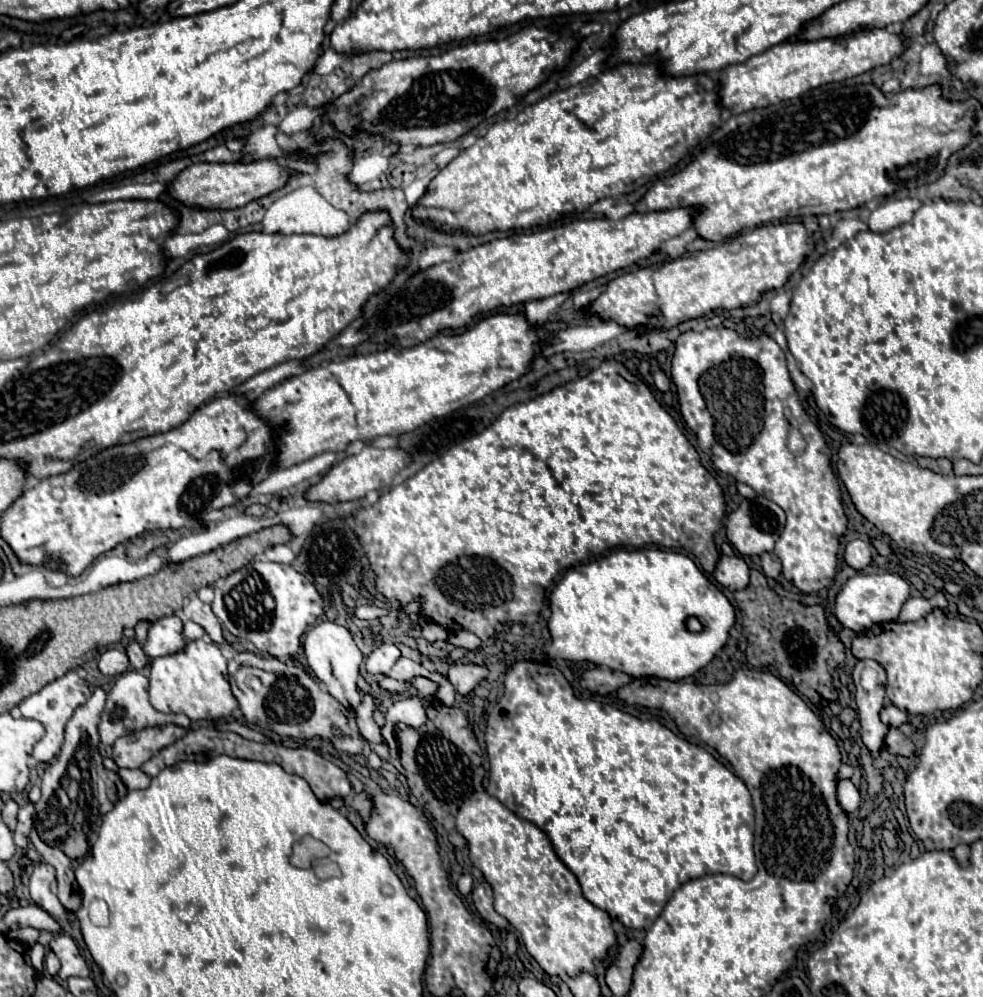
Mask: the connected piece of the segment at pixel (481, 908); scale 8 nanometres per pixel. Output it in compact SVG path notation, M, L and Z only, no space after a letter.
M484 881L484 883L478 883L478 885L472 889L472 899L474 899L474 905L476 905L479 915L485 922L496 925L496 927L500 927L500 929L510 927L510 923L508 923L502 915L498 915L498 913L494 911L494 907L492 907L492 903L494 903L492 887L490 887L486 881Z

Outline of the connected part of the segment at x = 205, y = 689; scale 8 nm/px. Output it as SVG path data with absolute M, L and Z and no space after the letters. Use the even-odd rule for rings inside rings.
M188 641L186 651L152 659L150 665L150 701L152 707L162 713L184 713L192 721L216 721L230 717L238 709L238 701L230 691L226 657L217 644L204 641Z

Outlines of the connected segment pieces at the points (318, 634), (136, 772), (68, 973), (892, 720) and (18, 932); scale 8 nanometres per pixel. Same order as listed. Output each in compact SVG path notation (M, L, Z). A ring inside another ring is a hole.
M322 621L314 625L306 635L304 635L304 653L308 659L308 665L316 673L316 677L328 687L328 693L338 699L342 705L358 705L360 703L360 691L356 687L356 679L360 675L360 663L362 663L362 653L354 643L352 633L334 623L334 621Z
M120 769L118 775L128 789L146 789L150 785L150 777L142 769Z
M54 935L50 941L50 949L56 953L56 957L62 963L60 973L58 973L58 977L62 981L66 981L68 977L88 977L88 973L90 973L88 965L82 959L82 955L70 935Z
M886 705L880 711L880 719L890 727L900 727L902 723L906 723L906 713L900 711L896 705Z
M26 927L26 929L12 929L8 935L10 935L12 939L16 939L16 941L22 941L22 943L26 943L26 945L34 945L34 943L38 941L38 935L40 935L40 931Z

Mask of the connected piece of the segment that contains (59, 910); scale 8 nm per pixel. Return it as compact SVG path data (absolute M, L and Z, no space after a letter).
M48 863L34 865L30 873L30 881L28 881L28 891L30 891L30 899L38 907L42 907L44 911L48 911L60 921L70 921L72 913L68 913L56 897L56 873L52 865Z

